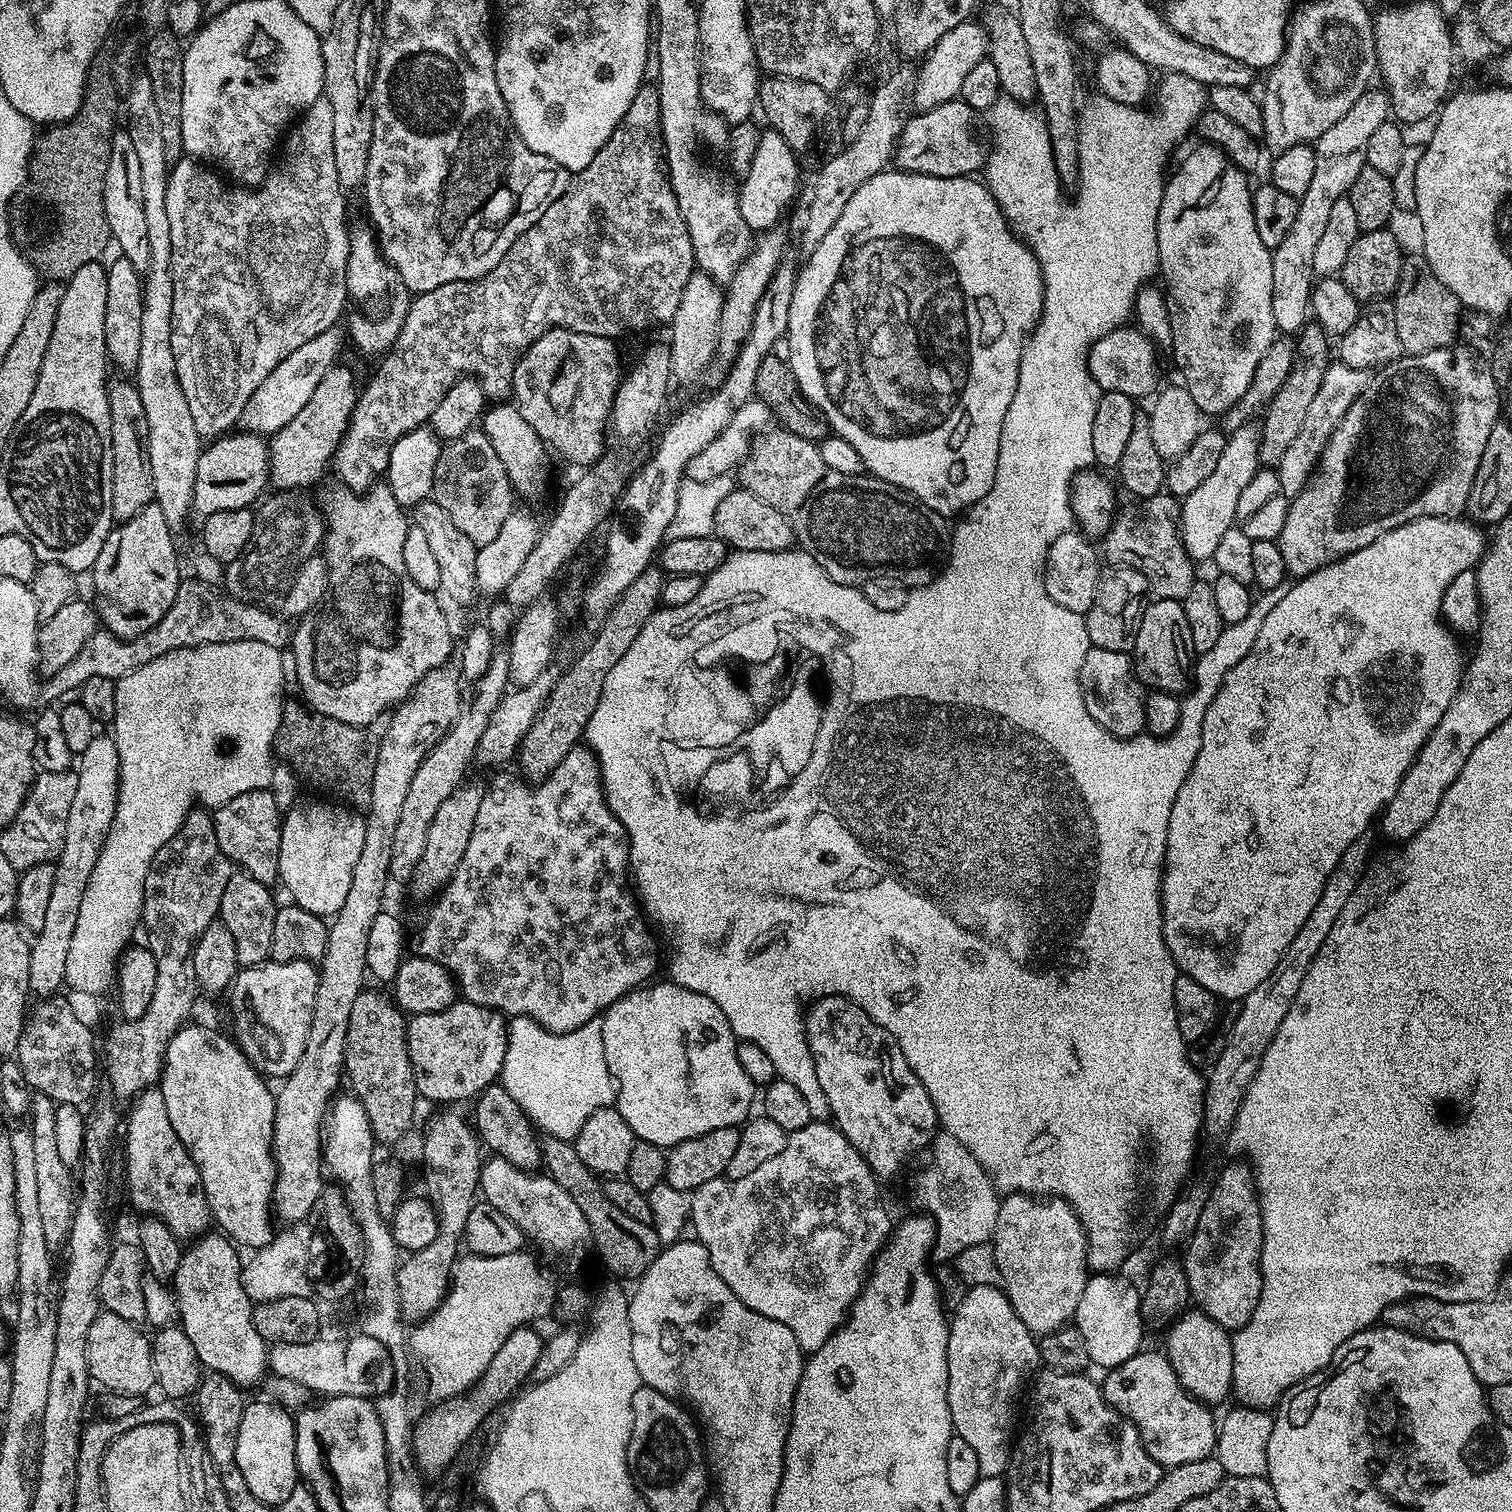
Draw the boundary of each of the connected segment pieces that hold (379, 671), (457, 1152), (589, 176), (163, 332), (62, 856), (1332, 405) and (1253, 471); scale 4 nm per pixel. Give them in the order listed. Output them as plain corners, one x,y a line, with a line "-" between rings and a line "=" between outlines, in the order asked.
376,482
363,494
347,490
341,493
340,500
326,508
322,555
328,567
328,591
311,612
299,617
300,625
290,636
290,651
298,666
303,703
318,714
326,714
326,718
363,726
403,704
430,670
443,668
451,661
452,628
437,597
422,590
406,571
402,546
410,520
395,500
391,486
=
456,1110
437,1111
427,1119
422,1129
424,1145
420,1152
424,1155
424,1188
428,1191
426,1199
438,1218
438,1234
434,1234
434,1242
430,1242
430,1246
422,1246
422,1250
411,1253
407,1257
408,1261
405,1264
403,1261
397,1267
400,1315
408,1322
423,1320
448,1294
452,1269
468,1231
470,1210
478,1203
482,1163
482,1144
473,1125
467,1119
464,1121
=
641,86
634,102
630,102
630,110
626,110
626,114
622,114
614,134
610,134
606,146
602,146
602,150
598,150
598,154
594,154
594,162
590,162
590,166
586,166
569,179
568,188
562,194
562,198
558,198
558,202
550,202
550,206
546,206
546,214
542,214
542,218
538,218
536,224
531,224
518,237
514,246
510,246
510,250
506,250
502,262
498,262
498,266
494,266
494,270
490,270
478,280
446,282
446,286
438,286
429,292
419,293
413,299
410,310
406,314
406,322
402,326
402,334
398,334
392,349
385,352
379,361
381,364
380,369
376,372
376,377
365,388
363,385
359,389
356,408
352,411
352,420
348,423
348,433
341,439
338,449
338,476
348,476
348,468
352,468
352,464
364,464
364,480
375,481
378,474
383,473
388,467
388,459
394,444
415,428
425,427
431,421
438,402
442,402
446,390
450,390
450,386
454,386
454,382
462,376
470,376
479,380
485,397
489,401
507,401
512,395
514,368
520,360
520,353
525,352
538,337
546,334
552,328
569,328
582,334
621,338
620,336
627,334
628,328
632,332
640,332
643,328
654,327
655,324
667,325
674,318
674,313
678,311
682,290
686,290
686,282
690,282
695,268
694,246
690,242
686,222
680,213
676,195
672,193
672,185
666,179
666,168
662,163
660,99
655,87
=
144,74
132,77
132,85
126,93
126,131
138,154
138,166
142,173
142,211
146,214
146,231
150,237
150,266
143,277
144,309
142,310
142,343
139,346
138,364
134,371
134,383
146,410
150,473
153,474
154,503
162,510
166,526
174,534
180,534
192,512
194,474
202,451
202,438
196,432
190,406
186,406
186,394
178,382
174,370
174,352
170,346
174,286
170,266
170,222
166,215
166,186
170,175
162,146
161,121
154,103
150,78
=
97,734
92,744
78,754
74,775
74,802
70,802
70,818
66,818
62,833
64,841
54,861
56,873
50,902
42,921
42,930
34,933
30,940
28,991
36,998
57,995
60,987
63,989
66,984
66,957
70,954
70,938
74,938
74,925
78,922
78,906
82,906
82,894
86,894
90,874
112,828
116,802
120,798
120,759
115,739
111,735
=
1339,362
1329,363
1326,374
1322,378
1322,386
1318,386
1318,395
1310,405
1310,411
1306,414
1306,422
1302,430
1298,430
1298,438
1290,442
1286,454
1282,454
1278,465
1278,475
1282,482
1282,490
1288,497
1297,496
1302,489
1307,487
1312,473
1316,471
1320,455
1328,444
1328,439
1334,434
1336,427
1342,422
1342,418
1350,406
1362,395
1366,387
1365,373
1359,368
1351,368
=
1249,422
1238,430
1227,433
1222,446
1222,454
1214,471
1198,488
1183,497
1180,509
1180,536
1188,555
1193,561
1209,561
1219,539
1226,530
1235,525
1238,500
1242,491
1260,470
1260,427
1256,422

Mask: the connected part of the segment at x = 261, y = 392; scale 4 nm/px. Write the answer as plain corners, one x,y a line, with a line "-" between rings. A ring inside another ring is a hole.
328,328
322,334
315,335
302,346
298,346
293,354
287,355
266,376
258,389
250,396
243,412
240,415
239,425
243,431
252,432
256,435
271,436
290,422
309,402
314,394
315,387
322,382
326,370
335,365
338,352
342,348
342,336
340,330

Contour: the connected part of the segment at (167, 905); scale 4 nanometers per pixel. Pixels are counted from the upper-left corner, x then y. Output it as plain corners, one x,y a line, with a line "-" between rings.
193,810
182,822
182,826
178,830
178,834
174,834
174,838
170,838
170,842
166,842
166,846
162,846
162,850
158,850
158,854
154,854
154,862
150,862
150,870
146,874
146,886
144,887
144,911
142,920
146,925
148,923
148,934
146,936
146,944
156,944
156,952
180,952
180,972
184,972
184,964
189,964
192,960
184,960
184,956
192,956
194,946
198,942
198,938
202,934
202,930
206,930
206,926
210,926
210,922
217,919
220,910
220,899
222,898
222,890
226,890
226,882
232,876
234,865
232,861
226,858
226,854
222,854
222,850
218,846
218,838
214,834
214,822
212,821
213,813
208,810

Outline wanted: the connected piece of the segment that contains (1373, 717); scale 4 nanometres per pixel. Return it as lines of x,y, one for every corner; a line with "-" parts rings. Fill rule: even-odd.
1460,516
1418,518
1414,522
1406,522
1394,530
1382,534
1382,538
1374,538
1374,542
1362,550
1352,552
1348,556
1342,557
1341,560
1326,565
1325,568
1311,572
1309,576
1299,577
1289,587
1286,598
1282,598
1282,602
1278,602
1278,606
1274,606
1274,610
1270,610
1270,615
1266,618
1262,630
1258,633
1258,638
1254,641
1254,646
1250,646
1250,654
1246,654
1246,658
1242,658
1242,662
1238,662
1238,666
1234,666
1234,670
1230,670
1226,674
1214,702
1210,702
1210,710
1206,710
1202,722
1202,744
1198,746
1198,758
1194,758
1194,766
1191,768
1186,782
1182,782
1182,790
1178,790
1178,794
1174,798
1174,806
1170,810
1170,826
1166,830
1164,879
1160,882
1160,905
1164,915
1164,941
1174,958
1177,969
1183,975
1194,978
1194,982
1202,982
1202,986
1206,986
1206,990
1210,990
1213,996
1221,1001
1243,1000
1246,994
1250,994
1250,990
1254,990
1270,975
1270,970
1274,970
1274,966
1278,966
1278,958
1282,958
1282,954
1286,954
1286,946
1290,946
1290,941
1306,923
1310,910
1314,910
1318,898
1322,898
1326,878
1330,878
1330,874
1338,866
1342,854
1346,854
1346,846
1350,846
1350,842
1354,842
1359,836
1365,835
1371,824
1373,827
1374,821
1381,815
1382,809
1394,798
1402,778
1416,760
1420,748
1428,741
1428,735
1432,733
1434,726
1438,726
1442,714
1446,714
1454,694
1460,689
1466,667
1466,656
1460,653
1460,644
1456,641
1457,633
1442,619
1443,595
1446,594
1447,587
1454,581
1454,578
1457,578
1458,574
1468,569
1475,569
1476,565
1480,563
1480,559
1484,557
1486,551
1486,532
1485,536
1484,532
1485,529
1481,525

